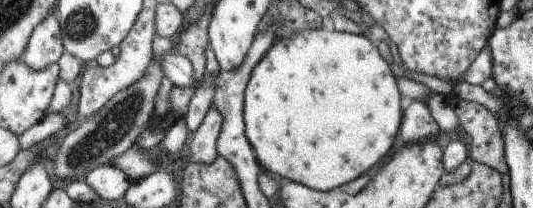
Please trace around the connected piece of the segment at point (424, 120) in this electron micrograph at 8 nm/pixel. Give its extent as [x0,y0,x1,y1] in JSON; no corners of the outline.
[398,99,444,144]

